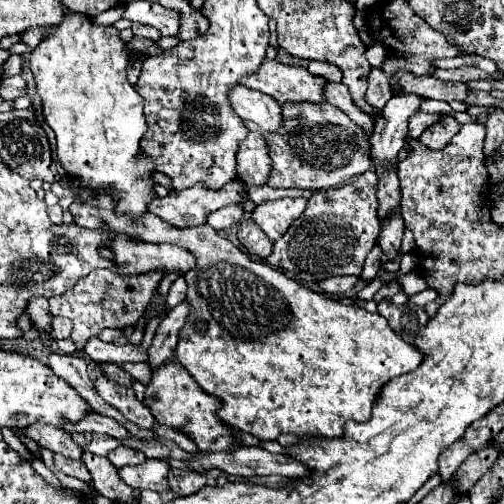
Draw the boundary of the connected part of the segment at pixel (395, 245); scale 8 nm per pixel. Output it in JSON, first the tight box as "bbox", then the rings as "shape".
{"bbox":[379,212,405,262],"shape":[[[393,212],[393,216],[389,216],[389,220],[385,220],[385,228],[381,228],[381,236],[379,236],[379,244],[383,248],[383,254],[387,256],[389,262],[393,262],[399,254],[401,248],[401,238],[403,238],[403,228],[405,224],[401,222],[401,212]]]}

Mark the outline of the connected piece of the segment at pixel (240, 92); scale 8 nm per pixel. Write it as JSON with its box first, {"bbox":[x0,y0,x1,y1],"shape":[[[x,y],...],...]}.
{"bbox":[229,84,281,132],"shape":[[[243,84],[229,90],[229,104],[239,118],[255,122],[263,132],[275,132],[281,126],[281,106],[271,96]]]}

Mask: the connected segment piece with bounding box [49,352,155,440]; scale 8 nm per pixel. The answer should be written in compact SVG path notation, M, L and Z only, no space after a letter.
M49 354L49 368L59 376L63 378L69 386L73 386L81 398L99 414L103 416L111 416L115 418L121 426L125 426L135 438L141 438L141 440L151 440L155 434L153 430L145 430L145 428L139 428L137 424L125 420L125 416L115 410L113 406L105 404L105 400L101 400L101 396L97 396L97 390L93 388L93 382L91 378L87 376L87 364L85 360L77 358L77 356L67 356L67 354Z

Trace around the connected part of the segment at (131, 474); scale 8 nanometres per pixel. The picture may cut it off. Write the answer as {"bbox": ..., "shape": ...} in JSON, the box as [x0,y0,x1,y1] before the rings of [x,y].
{"bbox":[119,460,169,492],"shape":[[[145,460],[143,464],[137,466],[123,466],[119,470],[121,480],[139,490],[155,490],[155,492],[167,492],[167,474],[169,474],[169,464],[163,460]]]}

